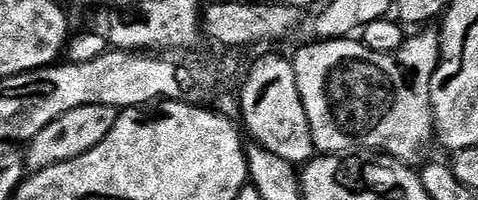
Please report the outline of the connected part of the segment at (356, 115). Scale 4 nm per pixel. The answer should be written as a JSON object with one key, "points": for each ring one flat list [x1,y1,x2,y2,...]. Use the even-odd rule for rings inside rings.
{"points":[[435,29,427,30,420,32,425,34,420,34,417,38,409,37,390,54,374,52,366,48,363,42,347,37,316,40,311,44,304,44,296,55,291,55,292,71,298,84,302,108,306,110,312,139,320,154,348,156,361,150,387,154,405,164,425,161,424,153,427,152,428,145,433,145,434,142,428,82,436,71,440,56,440,35]]}

